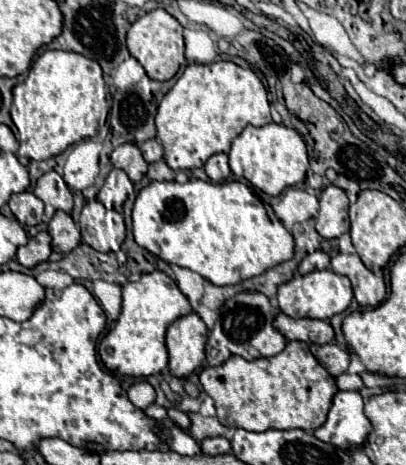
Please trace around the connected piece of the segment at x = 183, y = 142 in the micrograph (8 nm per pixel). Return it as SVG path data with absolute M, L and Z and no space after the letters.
M216 61L208 65L192 63L184 69L182 77L176 81L176 85L164 95L164 99L158 105L156 113L156 139L164 147L164 159L172 169L196 169L202 167L210 155L214 153L228 153L230 143L234 137L242 133L246 125L264 127L272 121L270 117L270 103L266 97L266 87L256 77L252 69L238 67L232 61Z

